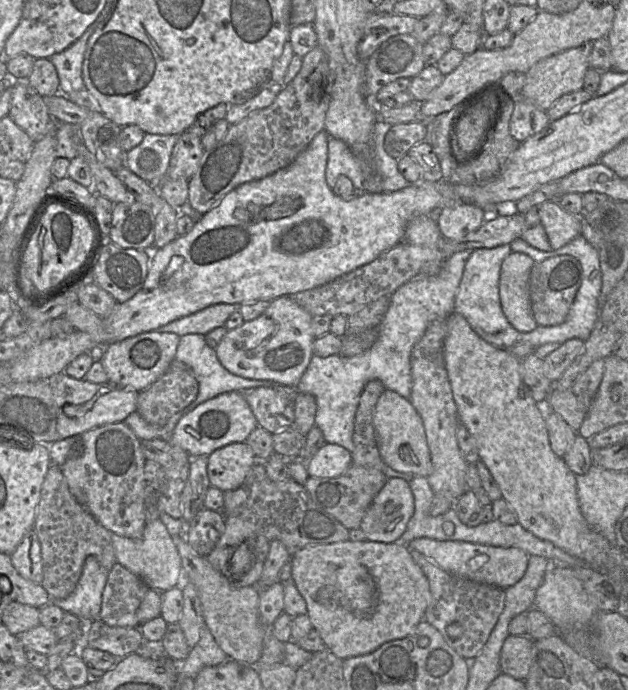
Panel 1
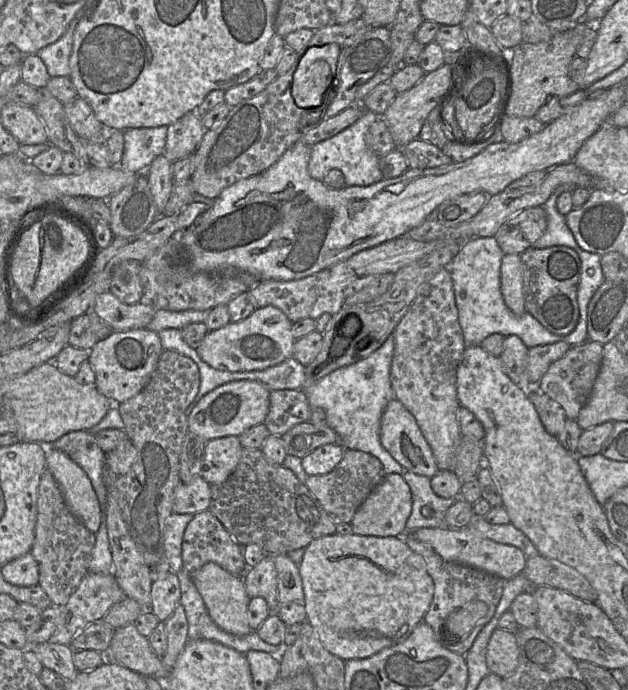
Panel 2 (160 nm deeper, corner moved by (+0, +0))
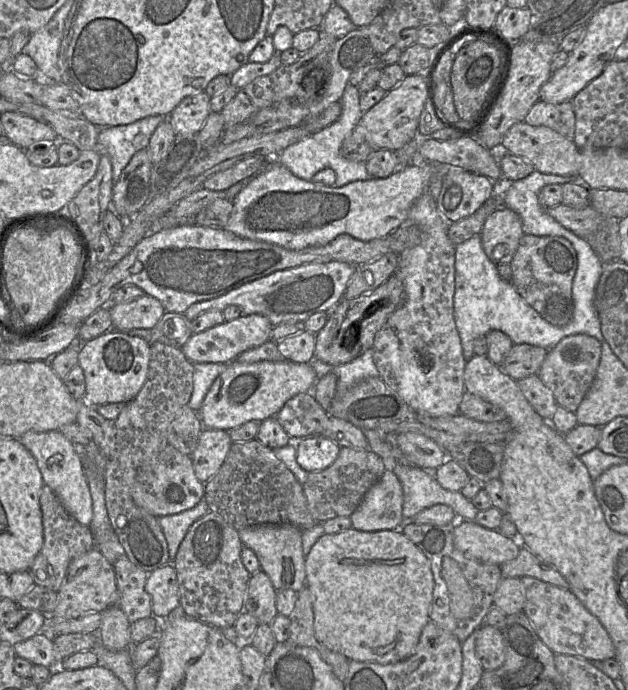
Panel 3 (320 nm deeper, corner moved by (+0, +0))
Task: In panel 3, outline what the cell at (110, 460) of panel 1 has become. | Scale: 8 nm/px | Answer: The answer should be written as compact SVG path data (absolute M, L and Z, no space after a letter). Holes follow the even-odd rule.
M126 554L117 559L113 568L119 592L118 607L130 624L152 616L151 596L145 589L150 573L133 564Z

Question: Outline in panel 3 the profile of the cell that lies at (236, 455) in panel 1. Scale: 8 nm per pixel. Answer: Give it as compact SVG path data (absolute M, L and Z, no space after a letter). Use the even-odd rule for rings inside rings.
M202 429L197 447L190 456L195 475L202 483L209 481L220 469L232 443L228 431Z

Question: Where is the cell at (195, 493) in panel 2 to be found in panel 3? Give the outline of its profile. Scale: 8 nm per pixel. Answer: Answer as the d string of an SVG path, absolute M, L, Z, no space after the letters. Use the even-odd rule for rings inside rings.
M170 444L153 461L144 463L138 468L131 488L135 504L156 517L191 509L203 499L204 493L205 485L196 477L191 457Z

